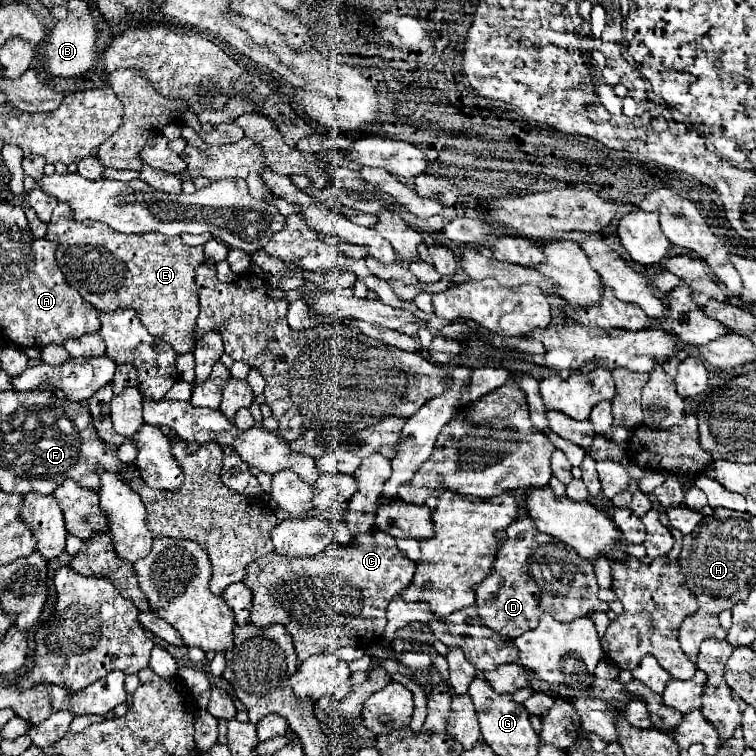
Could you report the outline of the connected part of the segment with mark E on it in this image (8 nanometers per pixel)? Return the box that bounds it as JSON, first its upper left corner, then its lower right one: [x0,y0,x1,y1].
[45,201,205,355]

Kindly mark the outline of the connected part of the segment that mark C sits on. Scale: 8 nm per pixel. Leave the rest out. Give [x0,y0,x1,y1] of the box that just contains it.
[243,485,417,661]

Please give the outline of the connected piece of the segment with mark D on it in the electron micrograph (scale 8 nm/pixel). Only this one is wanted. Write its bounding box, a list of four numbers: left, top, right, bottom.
[475,517,609,639]

